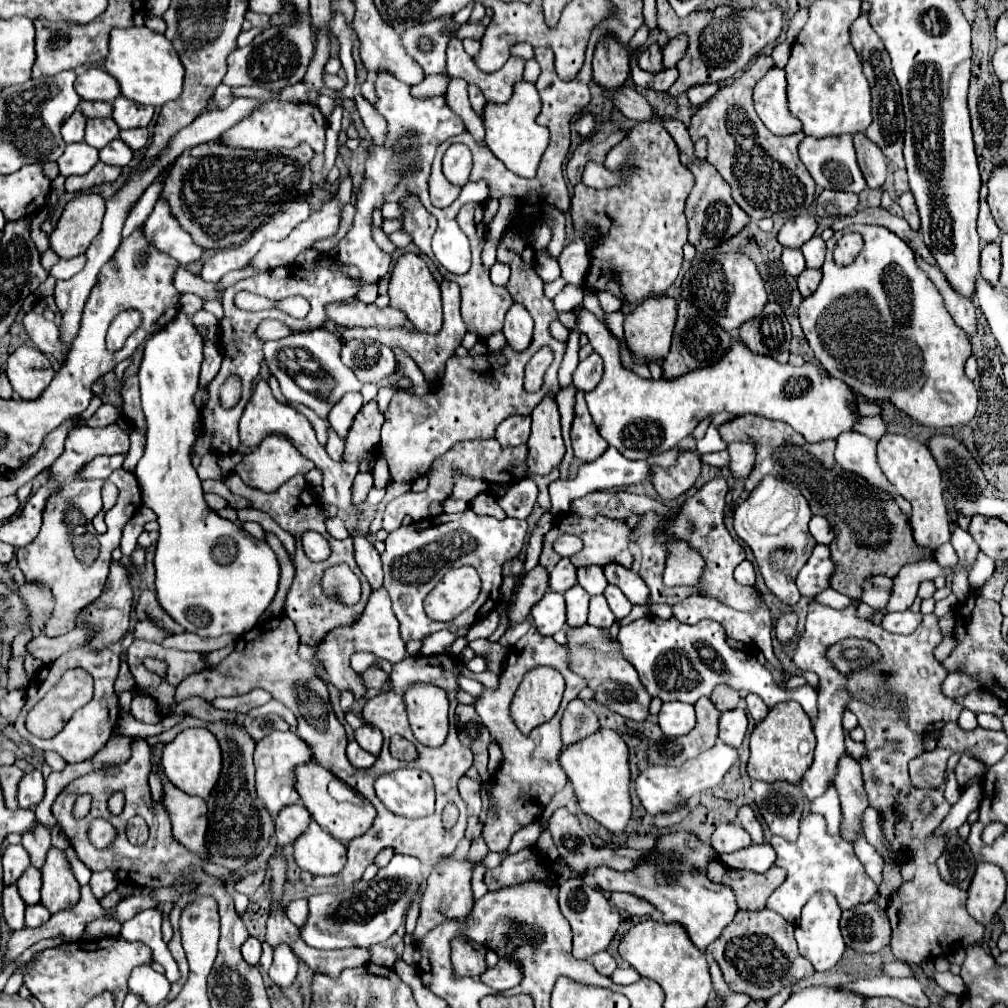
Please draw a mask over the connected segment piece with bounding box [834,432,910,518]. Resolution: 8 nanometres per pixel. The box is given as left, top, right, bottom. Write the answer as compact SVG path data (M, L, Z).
M844 432L836 440L836 452L834 452L836 464L844 472L854 472L856 476L866 478L866 482L872 488L878 488L878 490L886 492L888 496L892 496L892 500L902 508L904 516L910 518L910 502L906 502L906 498L898 496L898 492L894 490L894 484L890 484L886 480L886 476L878 464L876 444L878 444L878 440L866 438L858 432Z

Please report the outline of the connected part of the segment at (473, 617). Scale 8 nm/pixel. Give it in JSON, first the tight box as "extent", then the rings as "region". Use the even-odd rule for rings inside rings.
{"extent":[380,510,526,640],"region":[[[472,510],[460,514],[440,514],[426,520],[412,522],[410,526],[400,526],[386,538],[386,550],[380,554],[384,566],[384,586],[392,598],[394,614],[400,622],[402,640],[420,640],[428,632],[436,632],[450,626],[472,626],[484,618],[490,610],[500,606],[500,584],[502,584],[502,564],[516,556],[526,540],[526,520],[504,518],[496,520],[490,516],[478,516]],[[472,566],[482,578],[482,590],[478,600],[462,612],[454,622],[436,622],[428,618],[422,606],[422,598],[438,584],[440,576],[450,568]]]}

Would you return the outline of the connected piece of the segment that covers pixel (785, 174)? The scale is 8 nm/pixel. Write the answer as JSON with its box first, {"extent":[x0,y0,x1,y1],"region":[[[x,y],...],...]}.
{"extent":[690,56,814,220],"region":[[[756,56],[754,62],[748,64],[748,68],[738,76],[732,78],[728,84],[724,84],[706,104],[702,104],[690,122],[690,138],[698,142],[700,138],[706,138],[708,142],[708,162],[720,172],[720,176],[730,184],[732,188],[732,198],[734,202],[752,218],[752,220],[762,220],[762,218],[792,218],[804,208],[808,208],[814,202],[814,180],[804,168],[804,164],[798,158],[798,142],[804,138],[804,132],[796,132],[792,136],[774,136],[772,132],[766,130],[766,126],[760,122],[760,118],[754,112],[752,106],[752,88],[754,84],[774,66],[774,60],[770,56]]]}

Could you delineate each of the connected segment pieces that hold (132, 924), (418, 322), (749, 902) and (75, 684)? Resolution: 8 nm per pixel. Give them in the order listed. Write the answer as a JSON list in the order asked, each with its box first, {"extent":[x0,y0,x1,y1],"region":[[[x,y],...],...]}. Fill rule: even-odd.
[{"extent":[120,910,180,984],"region":[[[142,910],[130,922],[122,924],[120,936],[124,940],[130,940],[130,942],[138,940],[138,942],[144,942],[146,946],[150,946],[152,954],[154,954],[154,962],[164,966],[166,978],[174,984],[178,980],[180,972],[178,972],[178,966],[162,940],[160,922],[162,922],[162,914],[158,910]]]},{"extent":[390,254,442,334],"region":[[[402,254],[392,270],[390,278],[390,306],[406,312],[408,320],[414,324],[416,330],[436,334],[442,328],[442,304],[440,304],[440,286],[432,278],[426,262],[418,254]]]},{"extent":[708,860,786,910],"region":[[[716,860],[708,868],[708,878],[712,882],[722,882],[730,886],[742,910],[762,910],[768,896],[784,882],[786,870],[772,866],[768,872],[756,874],[756,872],[726,868],[722,862]]]},{"extent":[26,668,94,739],"region":[[[81,668],[67,670],[60,682],[36,704],[36,708],[32,708],[28,712],[26,718],[26,728],[38,736],[38,738],[50,739],[58,734],[66,725],[66,720],[70,720],[70,716],[80,710],[84,704],[88,704],[93,697],[94,682],[88,676],[88,673]]]}]

